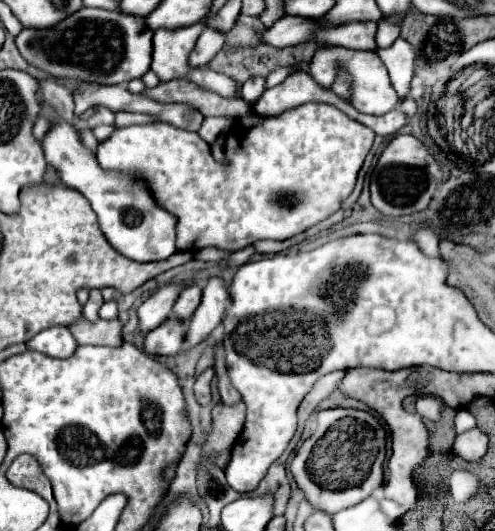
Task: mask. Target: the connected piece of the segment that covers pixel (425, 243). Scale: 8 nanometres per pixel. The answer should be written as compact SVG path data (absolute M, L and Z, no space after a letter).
M418 230L416 236L414 236L418 248L426 254L426 256L432 256L432 258L438 258L440 252L438 252L438 238L434 236L434 232L430 230Z

